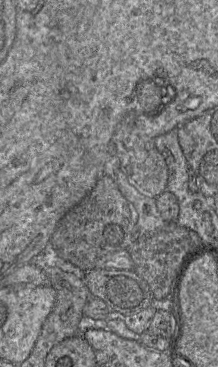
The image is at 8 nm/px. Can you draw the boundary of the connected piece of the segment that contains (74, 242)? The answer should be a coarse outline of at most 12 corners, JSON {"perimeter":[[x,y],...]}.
{"perimeter":[[102,174],[50,244],[82,271],[139,237],[135,212]]}

